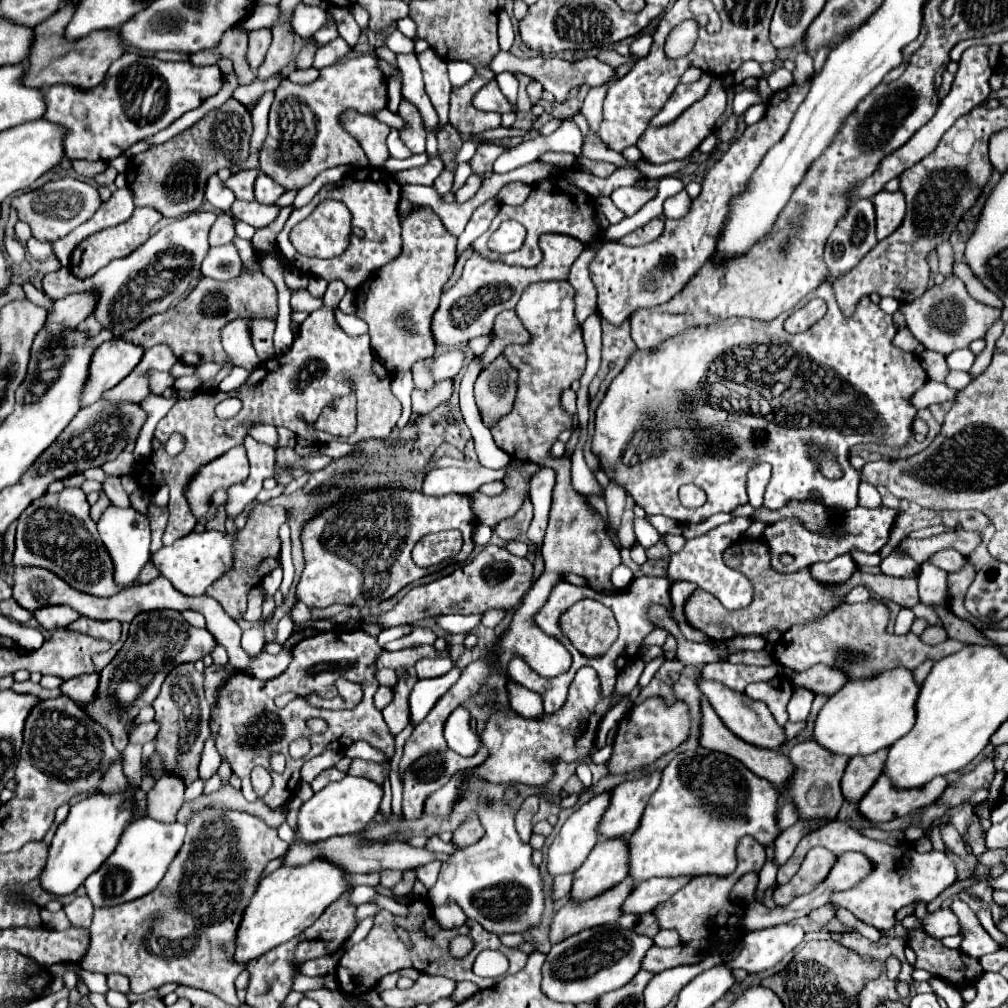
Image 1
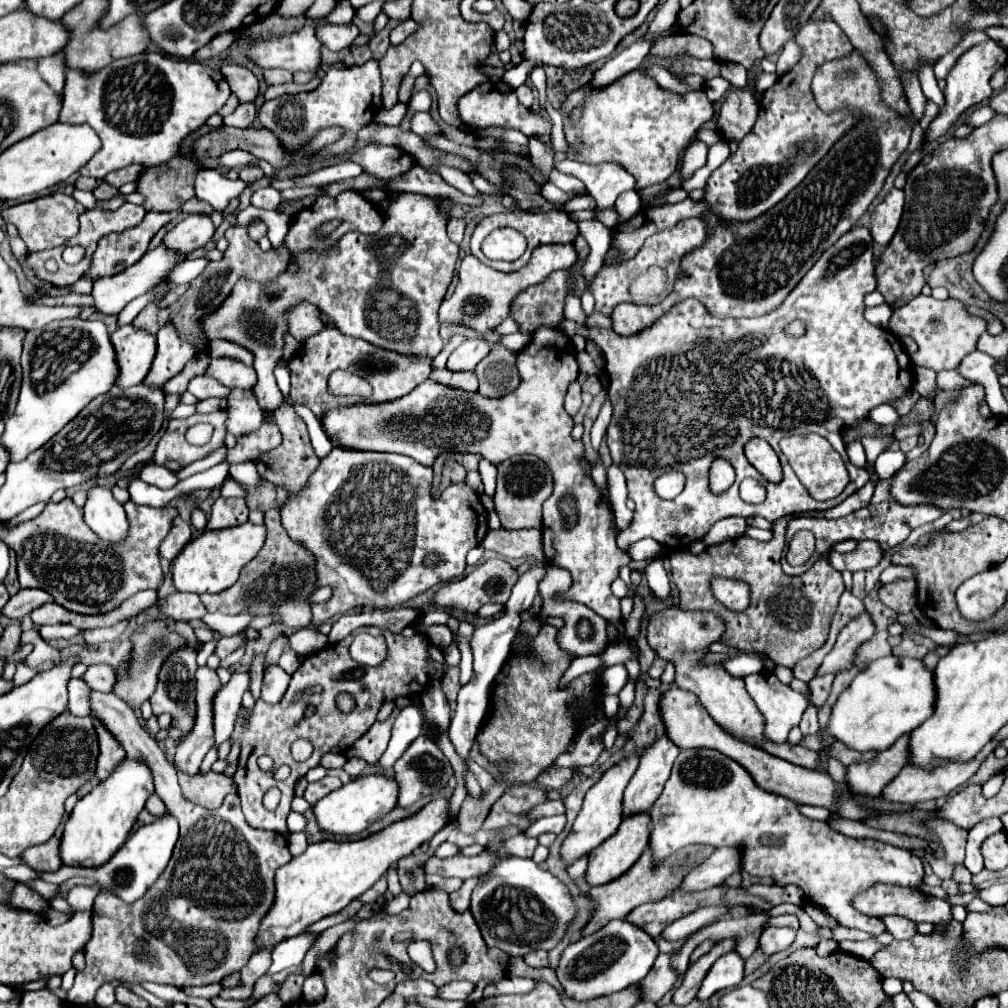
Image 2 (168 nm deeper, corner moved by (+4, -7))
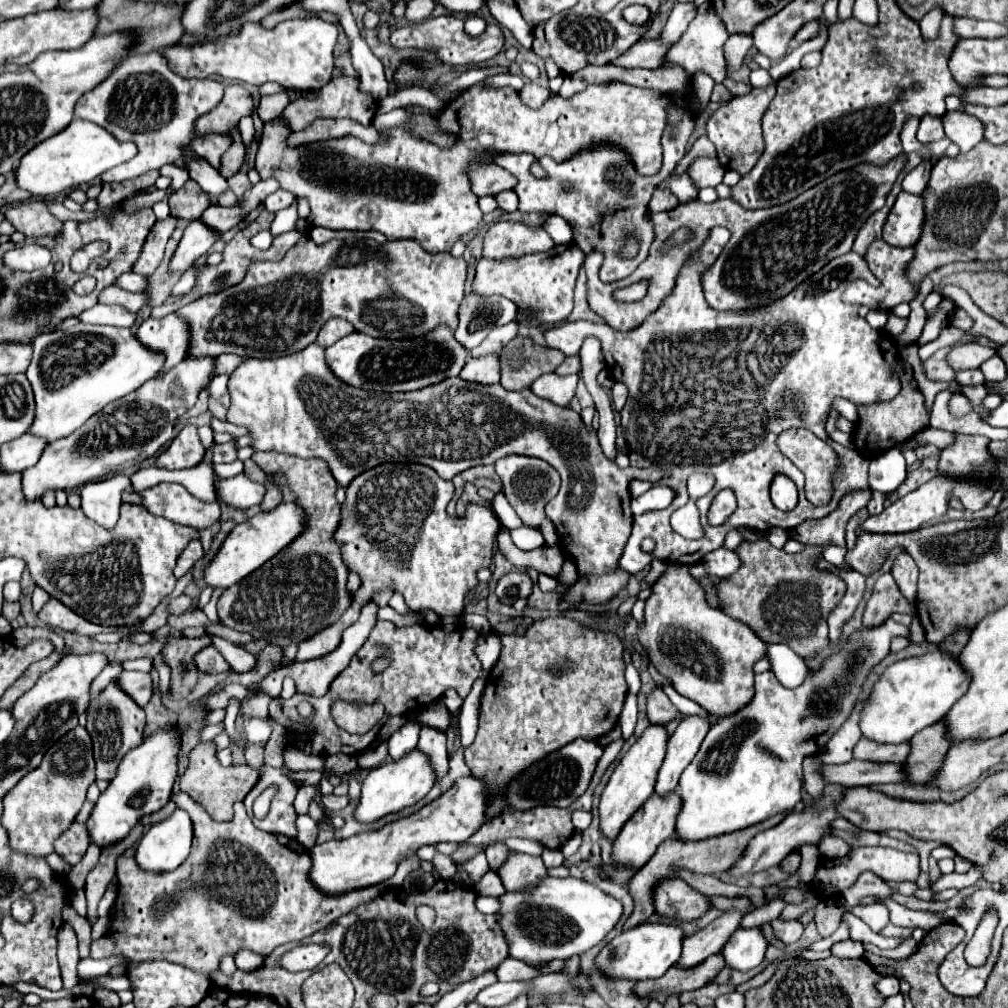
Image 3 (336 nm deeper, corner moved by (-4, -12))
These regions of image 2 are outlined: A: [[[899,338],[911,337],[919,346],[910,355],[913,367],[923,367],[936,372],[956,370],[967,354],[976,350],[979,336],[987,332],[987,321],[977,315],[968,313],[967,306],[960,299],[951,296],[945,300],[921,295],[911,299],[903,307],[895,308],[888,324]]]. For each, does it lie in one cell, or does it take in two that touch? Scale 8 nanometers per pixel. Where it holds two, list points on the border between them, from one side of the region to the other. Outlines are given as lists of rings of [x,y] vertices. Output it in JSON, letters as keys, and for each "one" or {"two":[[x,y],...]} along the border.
{"A":"one"}

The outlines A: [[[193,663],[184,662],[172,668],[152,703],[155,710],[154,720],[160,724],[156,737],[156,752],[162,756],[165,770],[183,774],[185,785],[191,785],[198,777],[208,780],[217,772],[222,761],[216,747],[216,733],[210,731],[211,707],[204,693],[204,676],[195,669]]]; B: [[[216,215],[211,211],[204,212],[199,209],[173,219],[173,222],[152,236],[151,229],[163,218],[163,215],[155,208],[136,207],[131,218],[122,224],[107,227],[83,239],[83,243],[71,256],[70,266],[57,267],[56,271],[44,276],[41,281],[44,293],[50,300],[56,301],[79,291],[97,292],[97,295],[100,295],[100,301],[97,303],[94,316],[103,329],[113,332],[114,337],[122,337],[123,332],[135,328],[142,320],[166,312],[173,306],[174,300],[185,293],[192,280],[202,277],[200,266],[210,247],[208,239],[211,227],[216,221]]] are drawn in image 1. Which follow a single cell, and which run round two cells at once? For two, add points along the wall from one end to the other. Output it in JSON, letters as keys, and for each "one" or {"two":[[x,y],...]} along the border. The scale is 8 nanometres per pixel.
{"A":{"two":[[211,732],[201,747],[200,756],[197,761],[198,776]]},"B":{"two":[[150,235],[124,257],[113,259],[87,278],[77,277],[68,267]]}}

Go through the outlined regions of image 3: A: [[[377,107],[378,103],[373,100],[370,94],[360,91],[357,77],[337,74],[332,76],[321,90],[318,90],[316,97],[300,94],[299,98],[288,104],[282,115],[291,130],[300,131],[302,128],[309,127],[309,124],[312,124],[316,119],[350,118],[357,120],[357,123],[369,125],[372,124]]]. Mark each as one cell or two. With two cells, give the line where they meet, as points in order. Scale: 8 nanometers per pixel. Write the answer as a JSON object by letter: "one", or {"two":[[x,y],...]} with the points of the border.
{"A":"one"}

